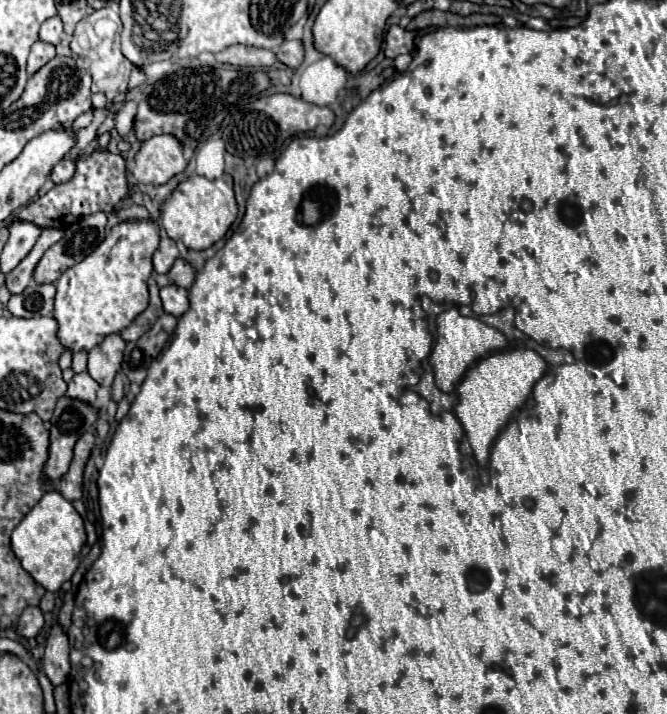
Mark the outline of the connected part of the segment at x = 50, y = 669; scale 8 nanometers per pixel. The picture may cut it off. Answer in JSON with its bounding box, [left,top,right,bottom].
[42,625,70,685]

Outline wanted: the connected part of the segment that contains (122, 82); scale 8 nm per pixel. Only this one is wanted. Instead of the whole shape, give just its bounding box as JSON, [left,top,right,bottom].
[72,7,132,101]

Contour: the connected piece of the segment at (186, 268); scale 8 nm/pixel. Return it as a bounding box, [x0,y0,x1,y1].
[154,259,196,289]

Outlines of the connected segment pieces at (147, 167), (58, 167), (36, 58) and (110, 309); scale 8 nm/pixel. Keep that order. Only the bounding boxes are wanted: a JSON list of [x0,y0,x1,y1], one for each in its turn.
[[132,135,186,185],[50,157,76,185],[28,41,56,75],[54,219,160,351]]

